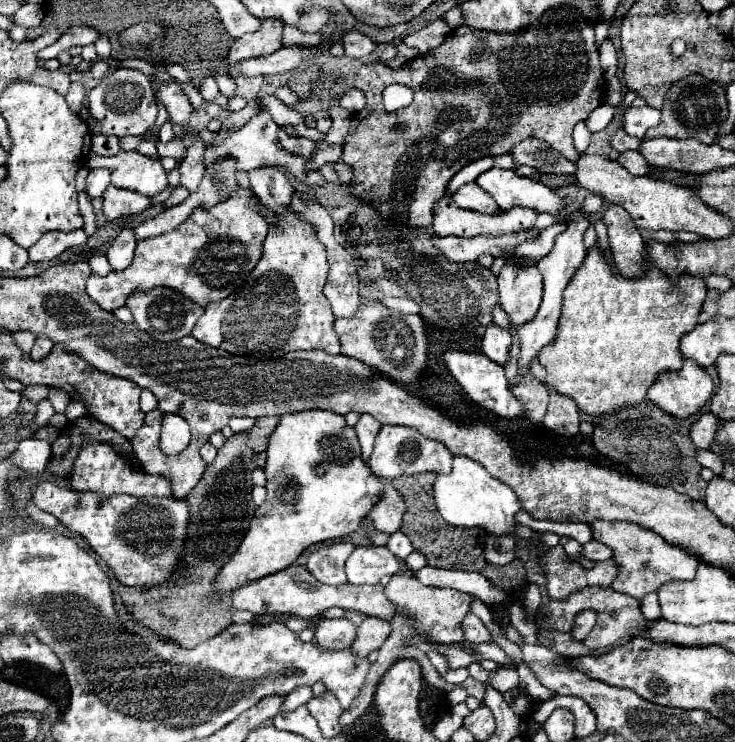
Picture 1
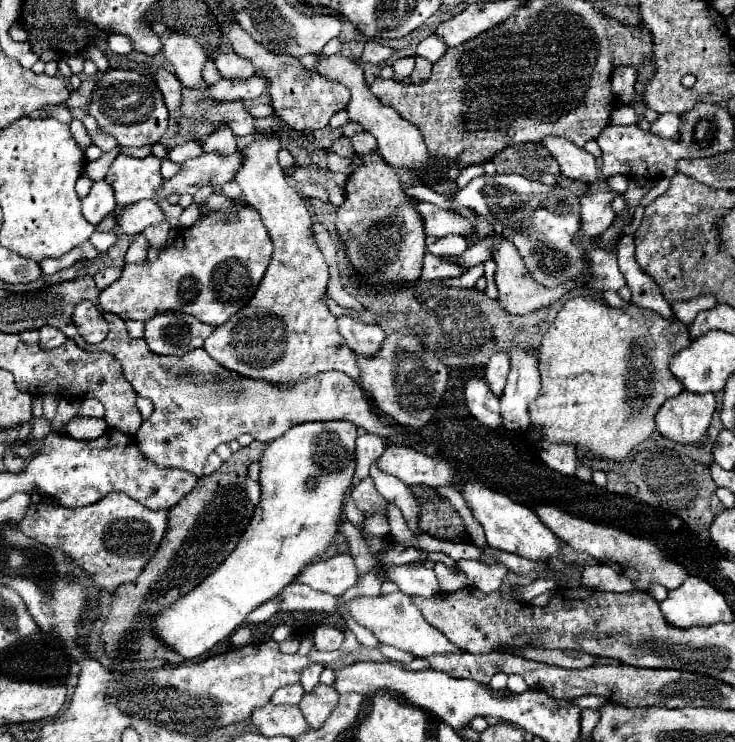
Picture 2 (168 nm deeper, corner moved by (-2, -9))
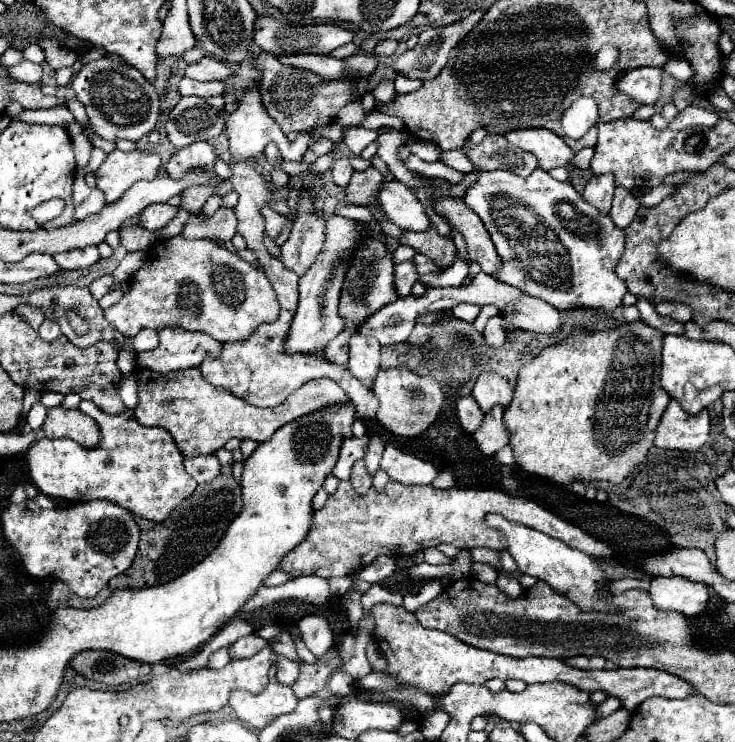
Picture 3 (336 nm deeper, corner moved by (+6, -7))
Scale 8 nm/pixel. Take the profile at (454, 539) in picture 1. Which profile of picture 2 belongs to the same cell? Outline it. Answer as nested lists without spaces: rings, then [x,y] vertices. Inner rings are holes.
[[[436,494],[430,498],[416,496],[416,504],[420,508],[420,520],[418,528],[424,534],[432,534],[438,540],[448,542],[460,542],[460,532],[464,530],[464,522],[460,514],[452,508],[448,498]]]

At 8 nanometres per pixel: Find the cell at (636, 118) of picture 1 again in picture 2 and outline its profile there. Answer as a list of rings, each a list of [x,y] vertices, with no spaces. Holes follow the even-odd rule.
[[[662,114],[658,116],[658,120],[654,120],[650,124],[650,132],[662,138],[676,138],[678,136],[678,124],[680,124],[680,116],[676,114]]]

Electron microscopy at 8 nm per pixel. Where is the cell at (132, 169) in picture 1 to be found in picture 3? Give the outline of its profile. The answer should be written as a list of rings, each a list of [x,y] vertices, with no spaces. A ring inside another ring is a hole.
[[[140,150],[108,154],[104,164],[96,170],[96,184],[104,192],[106,202],[116,202],[138,180],[152,180],[160,170],[160,158]]]

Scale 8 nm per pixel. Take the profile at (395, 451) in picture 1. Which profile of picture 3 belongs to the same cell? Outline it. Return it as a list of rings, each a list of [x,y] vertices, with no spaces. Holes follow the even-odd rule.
[[[388,446],[384,450],[384,456],[380,460],[380,468],[386,470],[386,474],[396,480],[402,482],[406,486],[416,486],[416,484],[432,484],[432,480],[436,478],[438,470],[434,468],[432,462],[420,460],[412,454],[406,454],[394,446]]]

